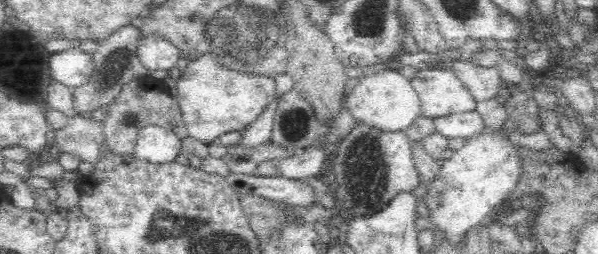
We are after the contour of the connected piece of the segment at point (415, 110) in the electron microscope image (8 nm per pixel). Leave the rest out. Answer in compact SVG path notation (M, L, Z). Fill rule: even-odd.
M393 70L381 71L360 79L344 96L344 100L343 106L357 126L369 127L383 133L406 134L420 116L420 100L409 79Z

